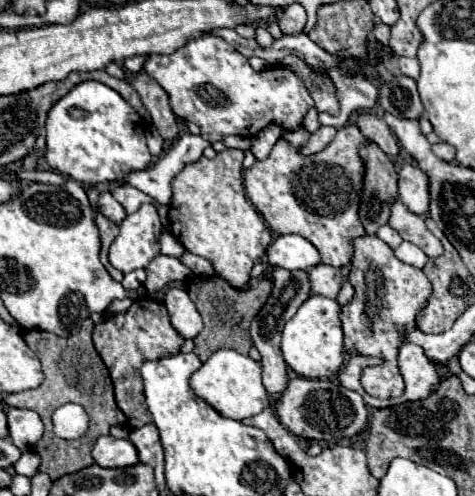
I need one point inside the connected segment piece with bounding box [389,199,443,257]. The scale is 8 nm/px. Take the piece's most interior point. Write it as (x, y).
(412, 228)

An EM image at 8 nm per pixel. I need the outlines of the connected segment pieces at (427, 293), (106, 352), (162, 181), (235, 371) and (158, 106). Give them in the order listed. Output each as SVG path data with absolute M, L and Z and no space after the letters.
M361 235L361 237L353 239L353 249L355 249L355 253L353 253L353 261L351 261L353 269L349 273L349 281L355 287L355 295L347 305L341 307L345 349L351 353L355 351L355 353L367 355L367 357L379 357L383 361L379 367L365 367L365 369L369 369L367 373L375 373L373 377L367 377L367 379L371 379L371 383L365 383L365 391L369 395L379 397L379 399L399 397L403 393L403 379L401 379L399 367L397 367L397 351L399 351L399 345L403 343L403 339L397 331L415 327L415 315L431 297L431 283L423 275L421 269L415 269L415 267L399 261L393 255L393 249L385 241L377 239L377 235Z
M141 297L133 301L131 309L127 313L117 313L107 317L103 323L95 325L93 331L93 343L99 351L103 363L109 369L109 375L115 385L115 401L121 407L121 411L129 417L129 427L143 427L145 423L151 423L149 409L145 407L145 395L143 395L143 379L141 379L141 365L147 359L159 359L163 355L173 355L181 351L183 337L173 327L167 307L151 297Z
M183 135L175 147L167 151L165 157L161 157L153 167L143 171L129 173L123 183L129 183L137 187L139 191L151 195L159 203L167 205L171 201L171 179L187 165L197 161L203 155L203 149L211 143L205 141L201 135Z
M233 349L215 351L203 367L191 377L191 387L197 397L205 399L213 405L221 415L229 419L245 419L257 415L267 405L267 391L261 383L261 365L253 361L249 355L241 355Z
M137 73L131 79L131 85L141 95L141 101L147 107L147 111L153 119L153 125L157 127L161 137L167 141L175 139L177 137L177 119L175 119L175 113L171 111L169 97L163 91L163 87L159 87L159 83L149 79L145 73Z

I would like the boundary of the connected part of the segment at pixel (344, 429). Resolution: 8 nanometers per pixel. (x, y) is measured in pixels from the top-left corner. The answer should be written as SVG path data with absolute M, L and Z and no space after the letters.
M295 377L289 381L281 401L277 403L279 421L299 439L323 441L333 447L345 437L353 437L367 425L367 405L355 391L341 387L335 379L305 379Z

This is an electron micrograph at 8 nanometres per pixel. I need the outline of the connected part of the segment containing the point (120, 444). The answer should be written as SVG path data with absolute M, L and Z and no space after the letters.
M113 435L97 439L93 447L93 459L99 467L131 467L139 463L133 443L129 443L129 439L117 439Z

